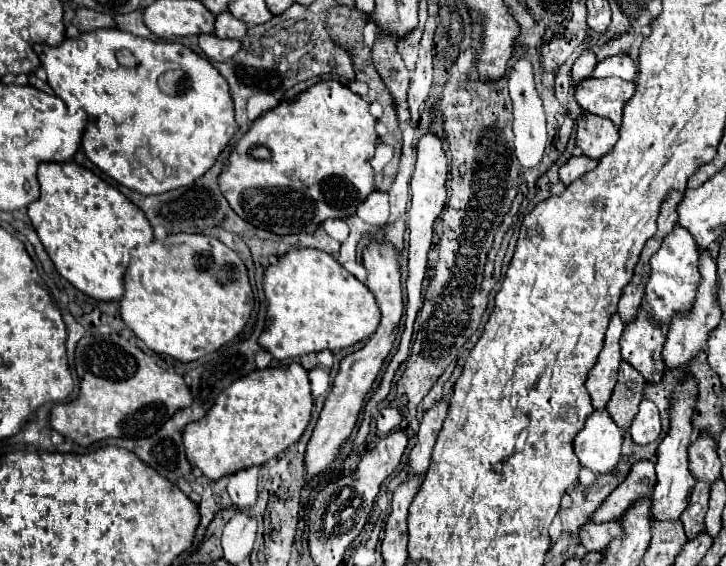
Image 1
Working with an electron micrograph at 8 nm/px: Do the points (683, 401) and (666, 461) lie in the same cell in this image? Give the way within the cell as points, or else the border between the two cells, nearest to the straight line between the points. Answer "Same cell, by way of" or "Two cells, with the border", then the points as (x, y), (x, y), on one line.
Same cell, by way of (671, 452)

